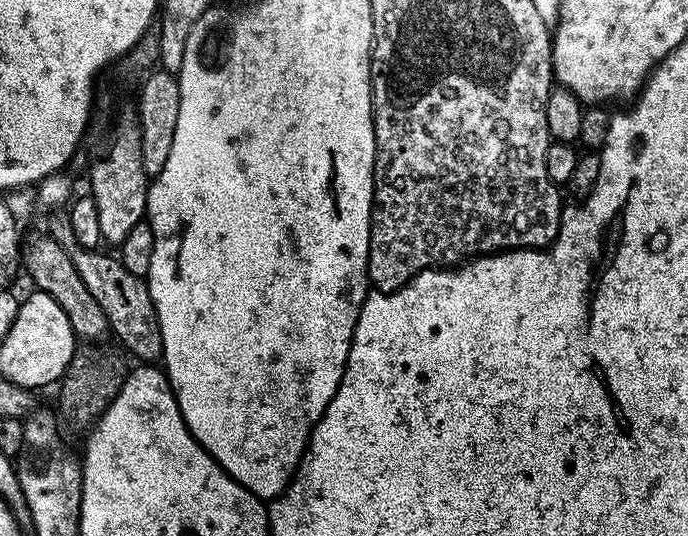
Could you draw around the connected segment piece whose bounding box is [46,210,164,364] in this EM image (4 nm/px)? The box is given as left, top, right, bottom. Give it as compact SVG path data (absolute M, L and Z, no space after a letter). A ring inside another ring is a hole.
M59 210L47 213L47 235L51 236L66 254L70 254L70 262L74 262L74 270L86 282L86 290L94 294L94 302L98 302L106 314L108 327L123 344L123 346L144 364L159 361L163 357L161 326L157 321L157 311L154 310L153 299L150 298L148 282L144 276L135 276L115 255L107 256L104 250L83 248L76 240L74 230L70 226L67 211Z

